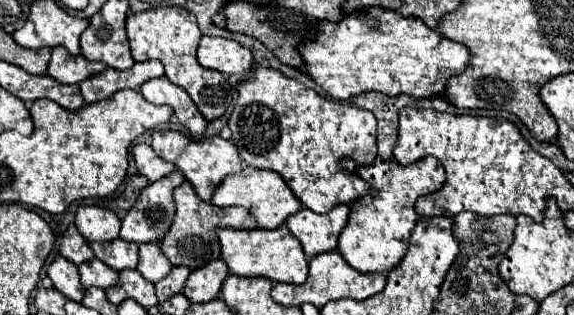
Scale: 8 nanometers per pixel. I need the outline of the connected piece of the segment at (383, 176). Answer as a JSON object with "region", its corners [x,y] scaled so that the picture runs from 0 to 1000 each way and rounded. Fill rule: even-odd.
{"region":[[[754,495],[726,508],[713,527],[699,527],[688,508],[660,514],[650,527],[625,527],[615,508],[598,508],[598,533],[611,552],[622,552],[650,597],[660,603],[657,629],[632,622],[618,648],[611,648],[611,679],[605,717],[591,749],[591,806],[601,819],[608,844],[632,870],[664,863],[674,870],[685,857],[706,813],[713,749],[730,698],[723,673],[723,635],[737,616],[761,610],[775,578],[775,540]]]}

